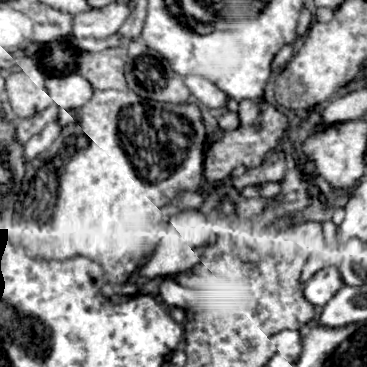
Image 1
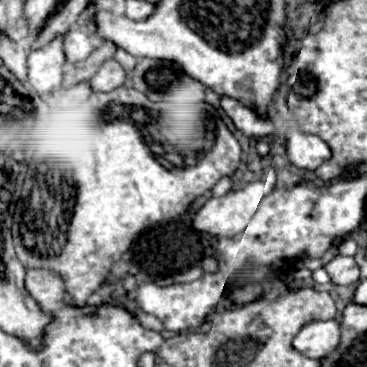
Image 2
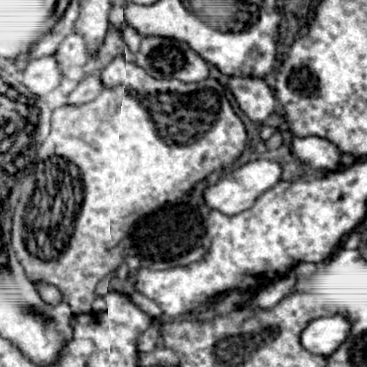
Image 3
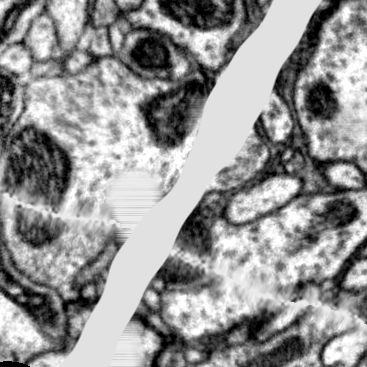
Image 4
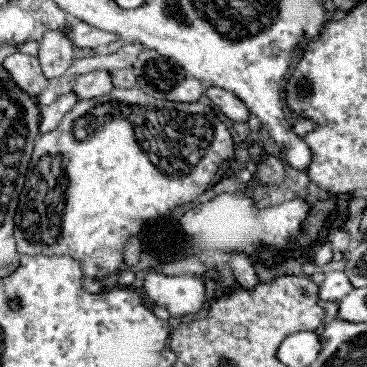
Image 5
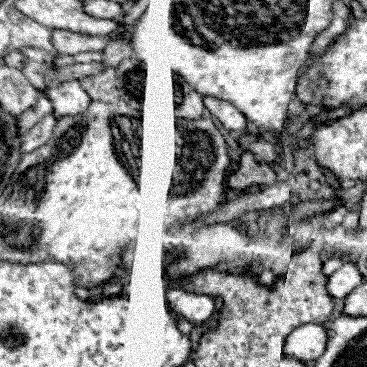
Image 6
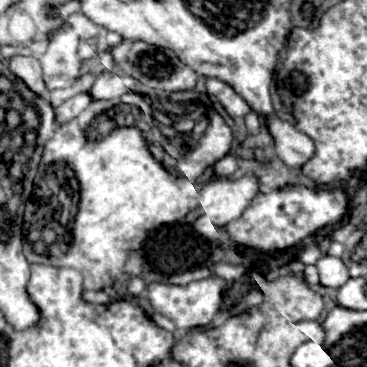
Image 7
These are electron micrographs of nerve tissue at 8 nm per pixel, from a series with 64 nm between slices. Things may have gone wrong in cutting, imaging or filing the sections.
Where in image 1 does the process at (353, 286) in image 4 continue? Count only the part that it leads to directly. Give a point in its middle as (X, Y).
(322, 287)

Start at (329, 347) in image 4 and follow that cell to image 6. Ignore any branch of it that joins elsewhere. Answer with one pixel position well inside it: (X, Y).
(305, 344)

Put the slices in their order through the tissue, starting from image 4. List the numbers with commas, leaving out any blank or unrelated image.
4, 3, 2, 7, 5, 6, 1

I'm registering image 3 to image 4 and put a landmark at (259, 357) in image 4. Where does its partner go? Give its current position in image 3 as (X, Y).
(238, 335)

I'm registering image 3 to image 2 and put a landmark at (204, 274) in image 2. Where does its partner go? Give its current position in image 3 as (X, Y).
(205, 255)

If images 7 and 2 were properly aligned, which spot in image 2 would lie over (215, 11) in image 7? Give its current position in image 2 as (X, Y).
(220, 28)

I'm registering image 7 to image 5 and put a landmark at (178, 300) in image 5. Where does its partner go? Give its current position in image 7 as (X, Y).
(185, 309)

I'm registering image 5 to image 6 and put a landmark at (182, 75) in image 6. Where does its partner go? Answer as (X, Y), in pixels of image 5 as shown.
(177, 62)

